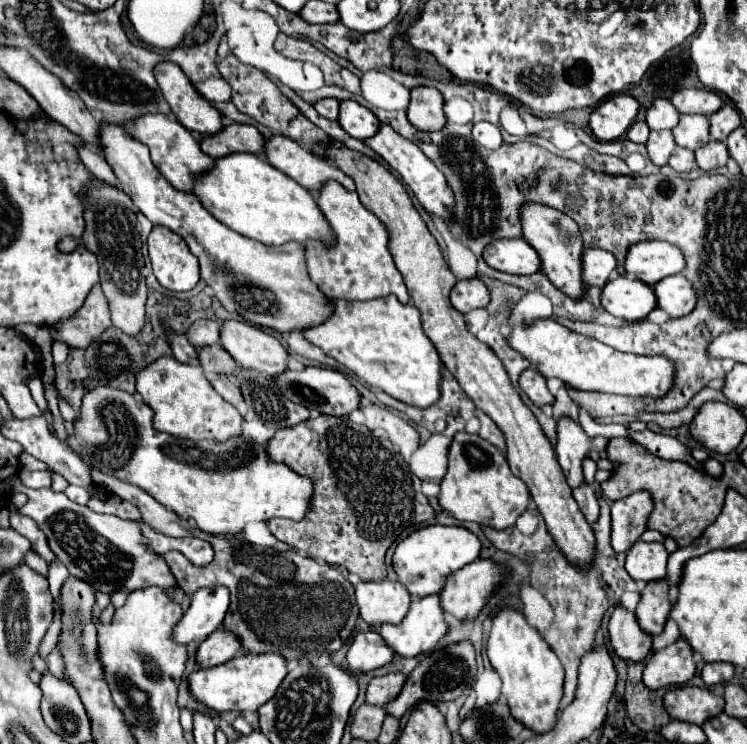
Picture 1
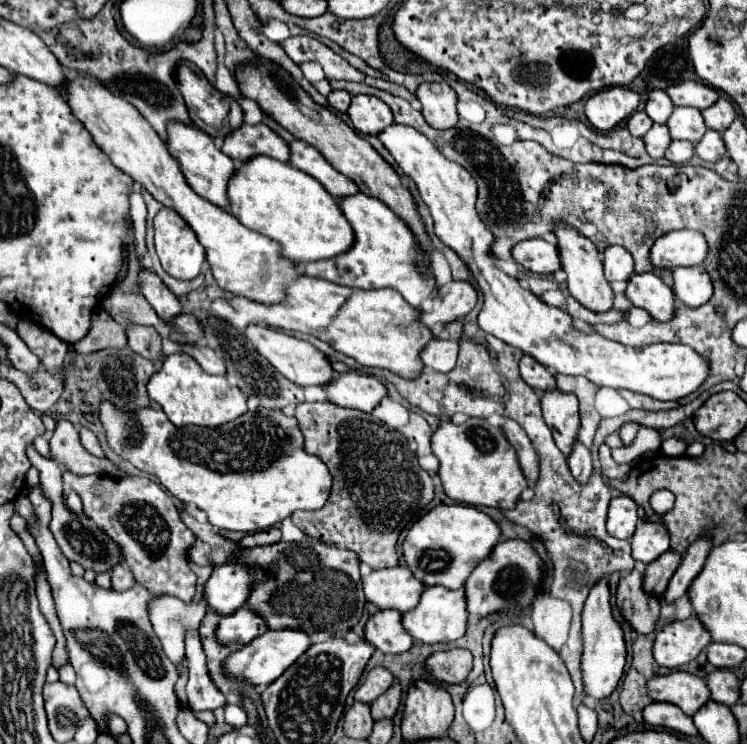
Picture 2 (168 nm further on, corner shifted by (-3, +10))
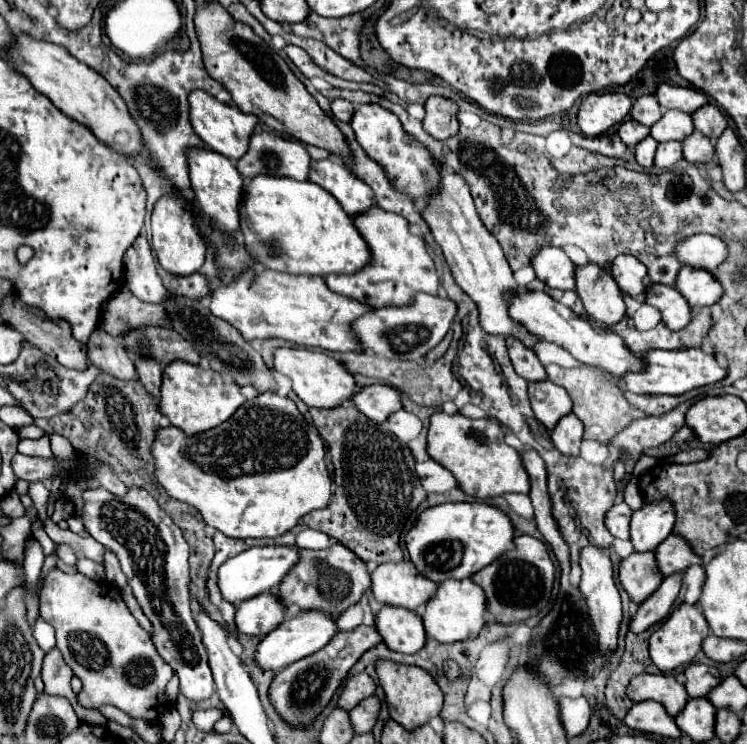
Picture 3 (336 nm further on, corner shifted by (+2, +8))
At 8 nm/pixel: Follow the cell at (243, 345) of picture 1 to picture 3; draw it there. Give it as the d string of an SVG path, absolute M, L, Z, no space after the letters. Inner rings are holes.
M289 347L277 349L275 351L275 371L287 375L293 381L293 391L307 407L333 409L345 401L351 401L351 397L357 391L355 377L327 353L315 353L307 349L289 349Z

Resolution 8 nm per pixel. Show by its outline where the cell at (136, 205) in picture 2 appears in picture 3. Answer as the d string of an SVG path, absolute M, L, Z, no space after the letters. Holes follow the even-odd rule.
M139 235L123 257L125 283L133 295L145 303L161 303L167 295L161 277L155 269L153 251L145 235Z

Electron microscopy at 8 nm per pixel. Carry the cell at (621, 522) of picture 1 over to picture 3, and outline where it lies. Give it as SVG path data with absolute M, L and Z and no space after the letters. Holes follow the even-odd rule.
M627 503L613 505L607 511L605 525L607 525L607 529L611 531L613 537L617 537L617 539L629 539L629 521L631 521L631 515L633 515L633 511L629 509Z

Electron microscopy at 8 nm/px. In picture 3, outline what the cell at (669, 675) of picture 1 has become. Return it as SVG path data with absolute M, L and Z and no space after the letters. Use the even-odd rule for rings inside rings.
M681 603L669 619L665 619L659 629L649 637L649 653L653 663L661 669L661 671L669 671L675 669L679 665L691 663L693 657L701 651L701 643L709 633L709 623L705 621L705 617L701 615L701 609L697 605L687 605Z

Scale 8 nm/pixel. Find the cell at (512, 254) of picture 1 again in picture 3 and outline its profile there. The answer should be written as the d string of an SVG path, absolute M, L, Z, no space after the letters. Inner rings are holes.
M543 247L535 257L533 257L533 269L537 277L555 289L561 291L575 291L575 263L567 257L567 253L559 247Z

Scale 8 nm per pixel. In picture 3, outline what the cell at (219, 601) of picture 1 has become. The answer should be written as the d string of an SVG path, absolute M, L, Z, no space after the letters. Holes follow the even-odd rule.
M265 545L265 547L249 547L247 551L235 555L219 567L219 589L225 599L231 603L241 603L265 591L277 593L278 587L285 575L297 565L299 549L295 545Z

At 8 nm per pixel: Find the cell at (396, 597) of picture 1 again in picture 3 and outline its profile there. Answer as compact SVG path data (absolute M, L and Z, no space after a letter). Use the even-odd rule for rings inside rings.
M411 561L383 563L371 575L371 589L379 603L417 611L437 593L437 585L425 579Z

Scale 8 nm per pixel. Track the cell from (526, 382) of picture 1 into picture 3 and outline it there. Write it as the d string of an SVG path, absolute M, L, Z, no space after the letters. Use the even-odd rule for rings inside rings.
M507 339L507 349L509 349L509 357L513 361L517 375L521 375L527 381L547 379L541 361L529 347L525 347L523 343L517 343L517 339Z

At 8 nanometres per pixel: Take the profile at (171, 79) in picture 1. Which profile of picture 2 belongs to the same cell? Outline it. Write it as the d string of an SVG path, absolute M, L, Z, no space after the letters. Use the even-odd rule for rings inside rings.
M192 63L178 65L176 81L178 81L178 91L182 93L182 97L186 101L190 119L198 129L206 131L210 137L226 137L230 131L234 131L242 125L242 107L238 105L238 101L230 95L220 93L218 89L214 93L214 87L208 83L208 79L200 73L200 69L196 65L192 65Z

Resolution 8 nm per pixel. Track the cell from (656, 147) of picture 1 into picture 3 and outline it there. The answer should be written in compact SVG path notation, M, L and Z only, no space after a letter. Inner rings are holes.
M645 137L641 143L637 143L635 147L635 159L643 169L653 167L653 157L655 157L655 149L657 149L657 141L653 137Z

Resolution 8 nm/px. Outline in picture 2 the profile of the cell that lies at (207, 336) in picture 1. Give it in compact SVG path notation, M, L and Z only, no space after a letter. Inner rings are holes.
M300 275L296 281L292 281L286 287L288 301L282 305L260 305L254 301L248 301L244 297L232 297L230 301L226 299L216 299L212 303L212 311L216 317L222 317L224 321L230 321L230 325L244 329L248 323L258 323L264 321L274 329L286 329L286 331L300 331L300 333L310 333L322 341L326 341L332 349L356 359L364 367L378 367L392 371L400 377L414 379L422 375L424 363L420 359L420 351L434 339L432 331L426 329L426 325L418 325L418 313L420 309L414 309L406 305L404 297L394 291L394 289L376 289L376 291L362 291L362 289L352 289L352 287L342 287L336 283L330 283L326 279L316 279L308 275Z

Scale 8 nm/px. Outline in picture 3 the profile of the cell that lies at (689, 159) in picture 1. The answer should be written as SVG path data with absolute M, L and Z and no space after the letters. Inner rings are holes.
M665 141L659 143L655 151L655 165L661 169L669 169L681 159L681 143L679 141Z

